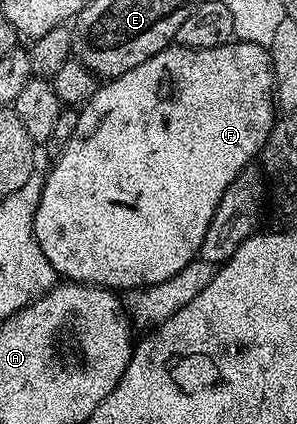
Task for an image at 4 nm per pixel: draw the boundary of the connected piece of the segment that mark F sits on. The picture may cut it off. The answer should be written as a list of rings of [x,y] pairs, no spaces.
[[[236,39],[216,48],[172,46],[153,54],[153,58],[141,62],[141,66],[133,66],[133,70],[108,79],[95,91],[90,102],[82,105],[73,138],[62,145],[60,152],[63,153],[60,154],[55,169],[46,173],[41,202],[35,215],[35,237],[41,246],[41,254],[49,258],[53,270],[64,281],[90,284],[96,288],[138,290],[149,284],[165,282],[165,278],[173,278],[177,270],[185,270],[185,266],[189,266],[189,262],[200,255],[201,242],[205,242],[205,230],[209,230],[209,222],[213,222],[213,214],[225,190],[229,190],[229,186],[242,174],[243,169],[254,161],[251,159],[254,156],[256,159],[262,153],[276,119],[277,101],[271,53],[266,47],[253,42]]]

